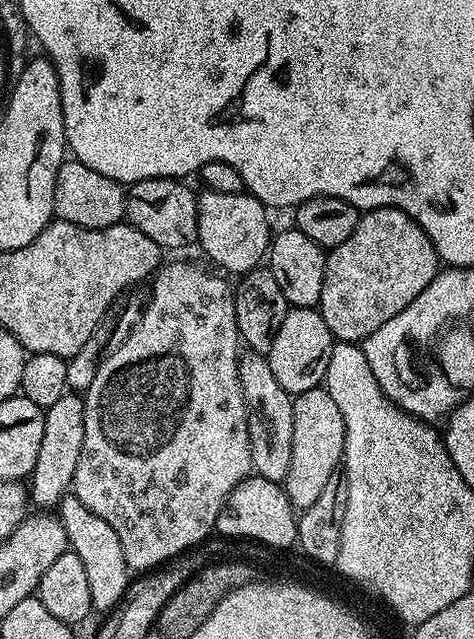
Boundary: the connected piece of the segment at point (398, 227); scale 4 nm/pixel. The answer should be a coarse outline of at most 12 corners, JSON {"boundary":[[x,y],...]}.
{"boundary":[[367,210],[327,253],[317,309],[361,344],[438,275],[424,228]]}

